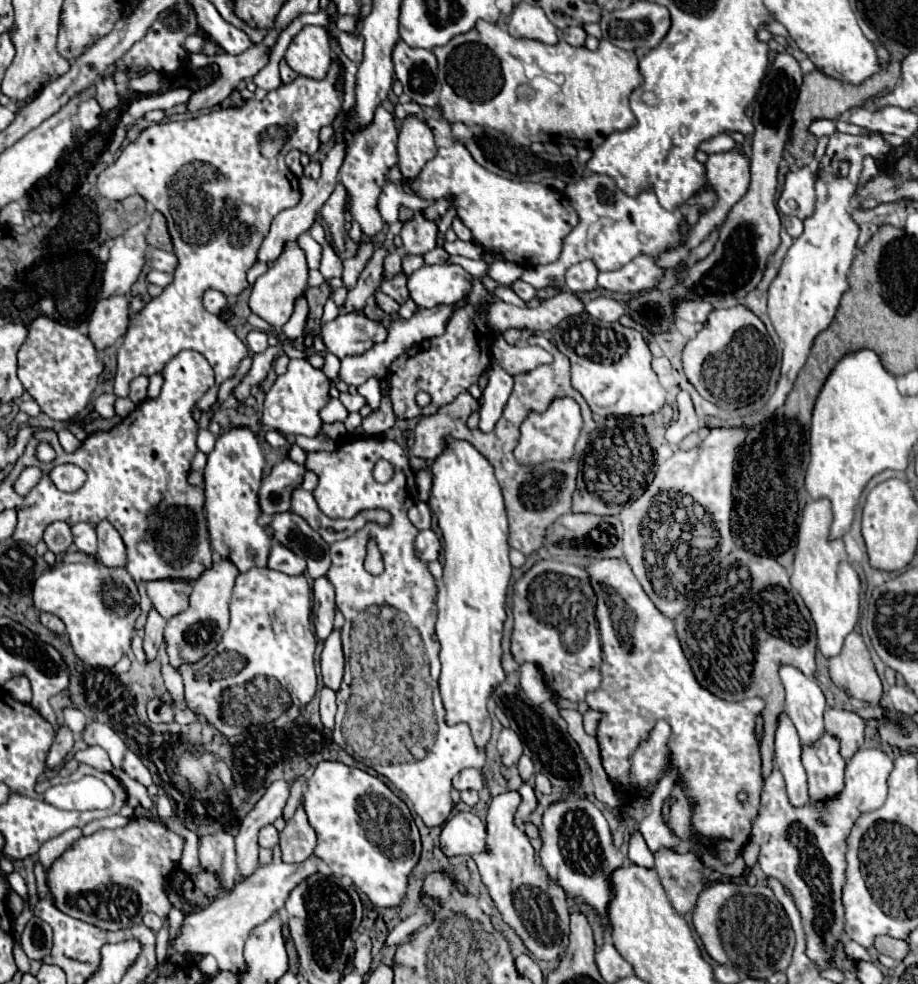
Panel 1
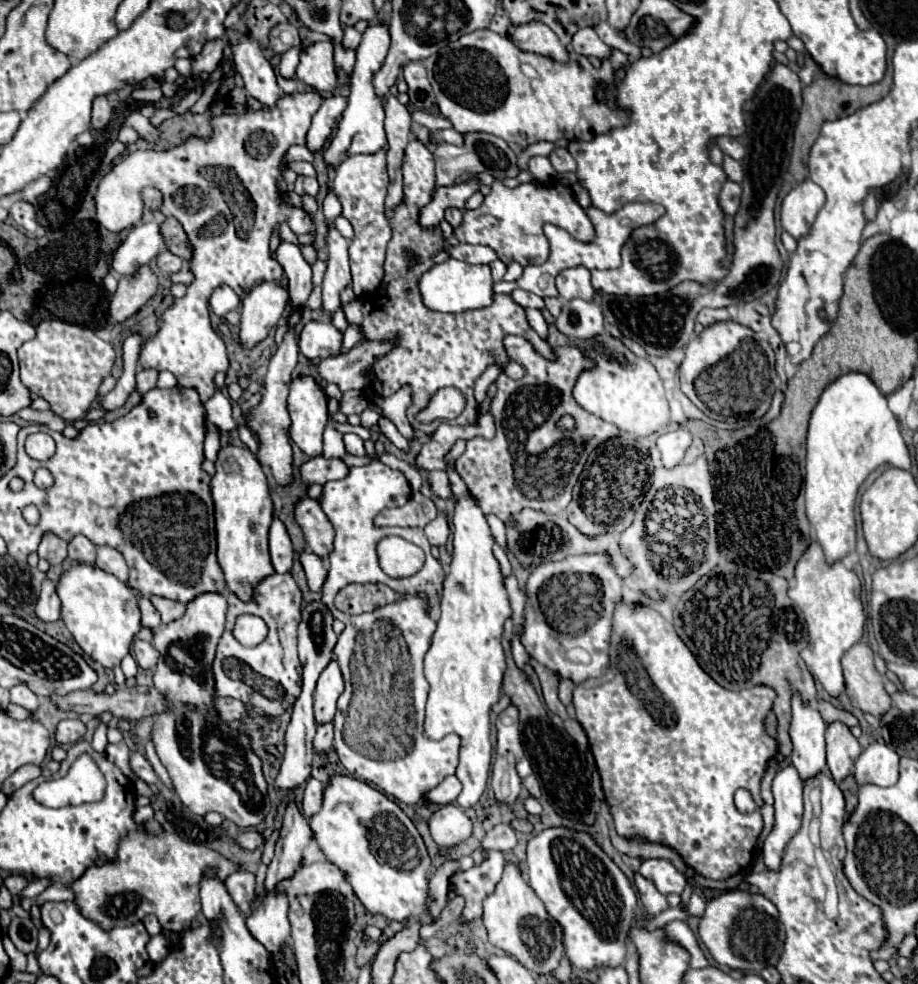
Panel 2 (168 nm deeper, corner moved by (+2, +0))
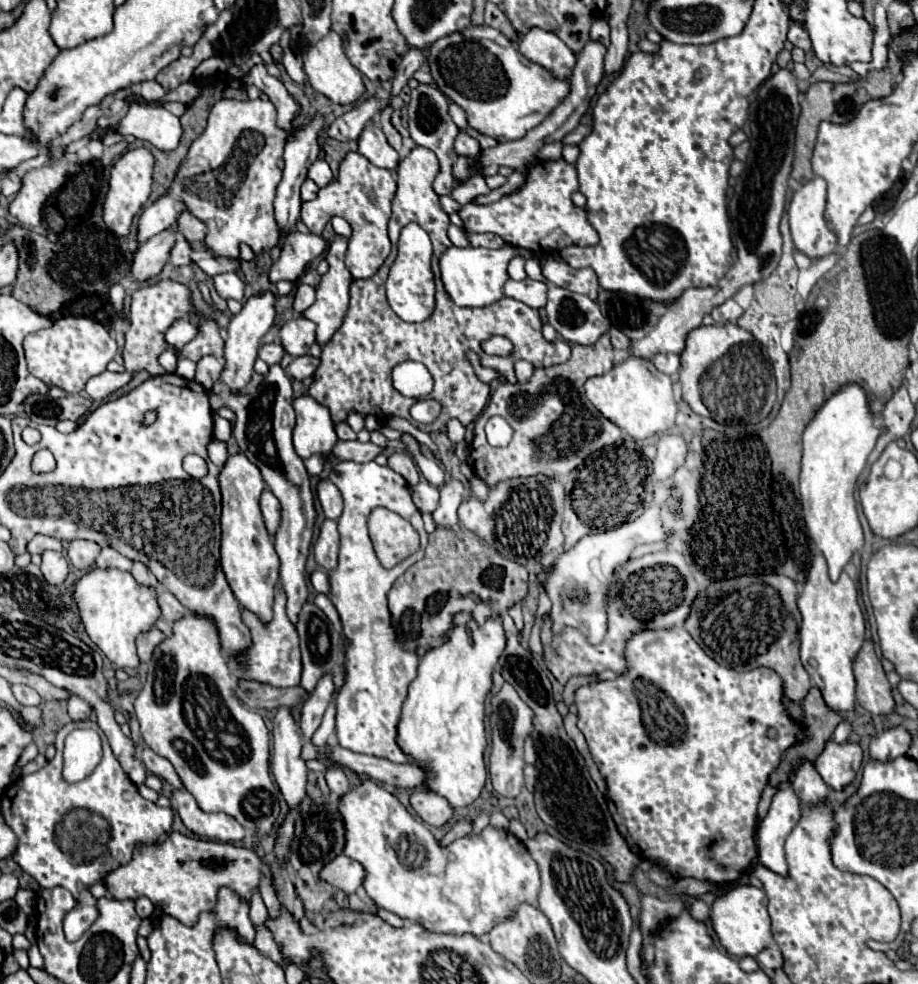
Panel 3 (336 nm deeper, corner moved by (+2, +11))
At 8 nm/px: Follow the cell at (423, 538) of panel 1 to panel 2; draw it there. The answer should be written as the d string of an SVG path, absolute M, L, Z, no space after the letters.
M440 512L426 528L424 528L430 544L434 546L444 546L448 536L450 536L450 526L448 526L448 516L444 512Z

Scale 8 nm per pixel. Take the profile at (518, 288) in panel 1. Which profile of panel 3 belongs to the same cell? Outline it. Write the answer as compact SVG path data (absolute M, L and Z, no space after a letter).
M530 277L522 279L522 281L514 281L508 279L504 285L504 293L516 301L522 301L534 309L542 309L546 305L546 293L548 287L542 281L534 281Z

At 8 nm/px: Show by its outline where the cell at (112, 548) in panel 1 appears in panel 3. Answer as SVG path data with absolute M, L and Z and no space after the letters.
M102 547L98 559L96 559L98 567L118 567L122 571L130 571L132 569L132 561L126 559L124 555L120 555L118 551L114 551L112 547Z

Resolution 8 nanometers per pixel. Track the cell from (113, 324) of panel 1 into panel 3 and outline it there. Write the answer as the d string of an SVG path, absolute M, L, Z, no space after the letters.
M162 231L160 235L154 235L152 239L148 239L148 243L140 245L134 253L134 261L132 261L132 277L136 281L148 281L152 277L156 277L164 263L168 261L168 251L172 249L174 243L174 233L170 231Z

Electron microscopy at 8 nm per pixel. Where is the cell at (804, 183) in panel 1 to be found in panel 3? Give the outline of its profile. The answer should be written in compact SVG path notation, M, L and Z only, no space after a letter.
M814 177L806 181L794 195L788 207L788 219L790 219L790 231L794 247L806 253L810 259L826 257L836 249L836 237L828 231L824 223L824 205L826 205L826 181L820 177Z

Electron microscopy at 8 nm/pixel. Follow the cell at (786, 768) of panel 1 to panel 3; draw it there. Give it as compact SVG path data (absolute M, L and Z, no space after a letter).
M790 781L778 785L770 811L758 827L758 861L778 875L786 875L784 841L800 819L800 801Z

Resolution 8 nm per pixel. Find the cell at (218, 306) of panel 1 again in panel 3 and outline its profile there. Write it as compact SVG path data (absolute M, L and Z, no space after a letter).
M220 273L214 277L214 289L222 299L236 299L242 301L244 297L244 283L236 273Z

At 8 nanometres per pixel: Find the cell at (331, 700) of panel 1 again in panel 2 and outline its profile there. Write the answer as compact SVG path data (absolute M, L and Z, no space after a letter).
M324 724L318 726L316 738L314 738L314 750L318 754L328 754L332 750L332 742L334 742L334 732L332 732L332 724Z

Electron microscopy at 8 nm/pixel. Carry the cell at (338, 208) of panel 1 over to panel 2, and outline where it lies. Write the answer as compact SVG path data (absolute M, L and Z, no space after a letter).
M330 224L328 232L328 268L322 284L322 310L328 316L340 308L340 292L350 284L350 266L348 266L348 240L342 238L336 228Z

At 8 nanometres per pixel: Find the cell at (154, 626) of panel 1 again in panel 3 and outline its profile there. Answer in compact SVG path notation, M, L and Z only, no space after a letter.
M134 563L134 567L132 567L132 577L140 583L140 585L144 585L144 587L152 587L152 589L158 589L158 581L156 581L156 577L146 569L146 565L142 565L142 563Z

